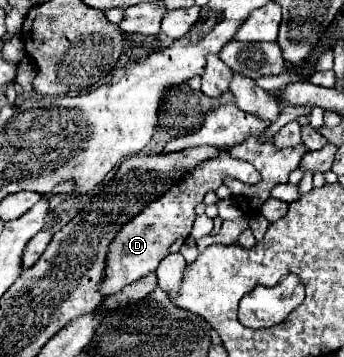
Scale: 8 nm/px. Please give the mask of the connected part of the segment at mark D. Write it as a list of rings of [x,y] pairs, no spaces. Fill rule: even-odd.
[[[221,148],[219,156],[207,160],[207,162],[201,162],[201,166],[195,166],[193,170],[189,170],[175,186],[171,186],[155,202],[147,204],[135,218],[131,218],[115,234],[115,238],[109,244],[109,254],[105,258],[105,274],[103,274],[103,280],[99,284],[99,292],[103,296],[117,294],[125,286],[129,286],[131,282],[135,282],[135,280],[147,276],[149,272],[157,270],[159,262],[165,256],[179,252],[179,248],[183,246],[183,242],[189,236],[193,222],[197,218],[195,206],[199,202],[203,202],[205,192],[217,190],[223,184],[221,182],[223,174],[229,174],[229,176],[241,180],[241,182],[255,182],[257,180],[257,170],[253,170],[253,166],[245,160],[233,160],[229,156],[227,148]]]

